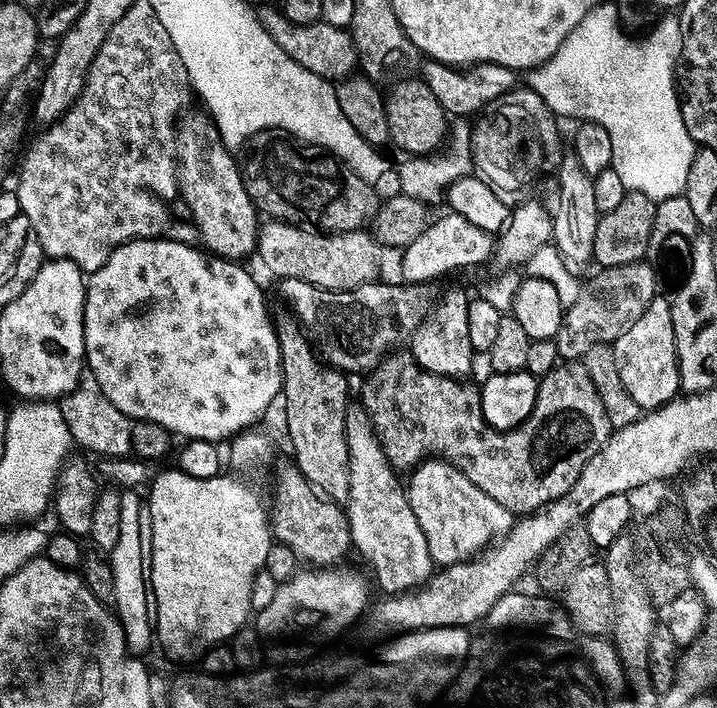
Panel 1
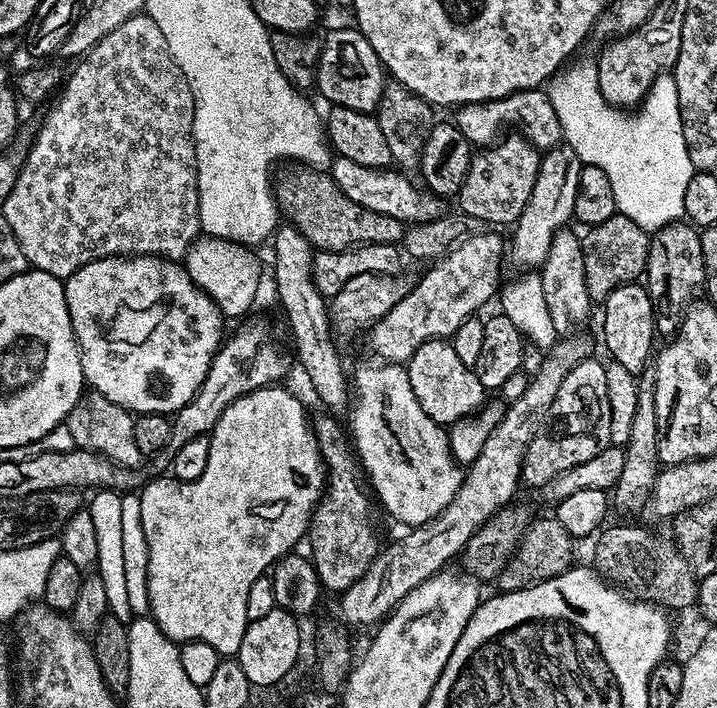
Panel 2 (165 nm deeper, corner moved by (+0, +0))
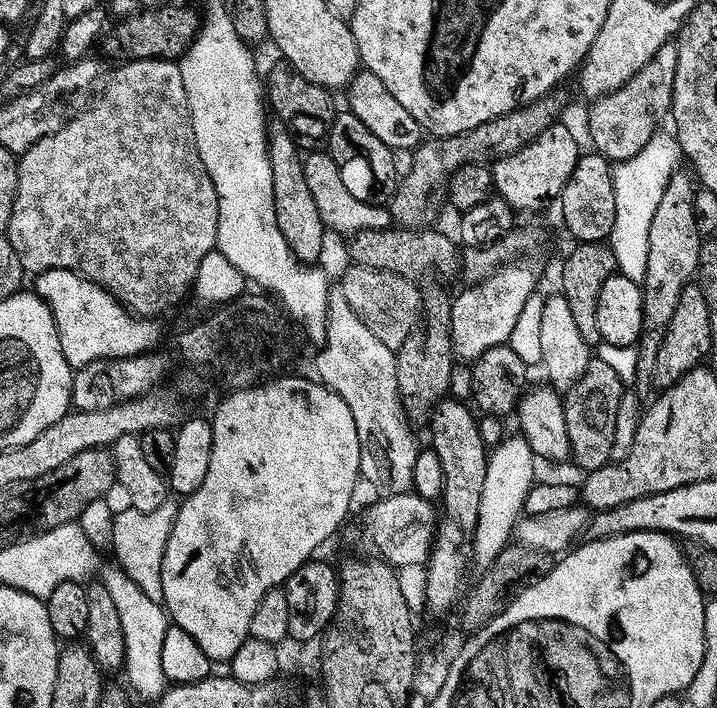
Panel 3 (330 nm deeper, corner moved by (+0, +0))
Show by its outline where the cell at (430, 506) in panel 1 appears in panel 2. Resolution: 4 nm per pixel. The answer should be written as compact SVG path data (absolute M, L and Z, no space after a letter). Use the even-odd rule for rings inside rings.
M375 362L354 372L350 436L375 499L404 526L429 524L452 505L465 473L448 445L448 433L418 406L404 364Z

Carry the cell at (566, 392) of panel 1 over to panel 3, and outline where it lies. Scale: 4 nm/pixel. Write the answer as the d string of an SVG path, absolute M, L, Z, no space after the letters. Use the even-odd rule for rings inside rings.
M589 359L586 370L576 379L576 385L563 393L566 431L572 447L571 459L585 473L598 470L610 461L610 448L615 438L615 419L624 396L620 376L604 360Z

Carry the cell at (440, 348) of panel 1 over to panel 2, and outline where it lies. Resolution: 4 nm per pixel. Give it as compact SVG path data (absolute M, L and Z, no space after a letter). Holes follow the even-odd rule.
M447 339L427 340L406 361L410 390L414 390L414 398L418 398L418 406L426 410L426 414L436 424L451 426L457 420L471 417L480 411L486 400L486 389L478 382L475 368L468 368L466 362L458 359L458 353Z

